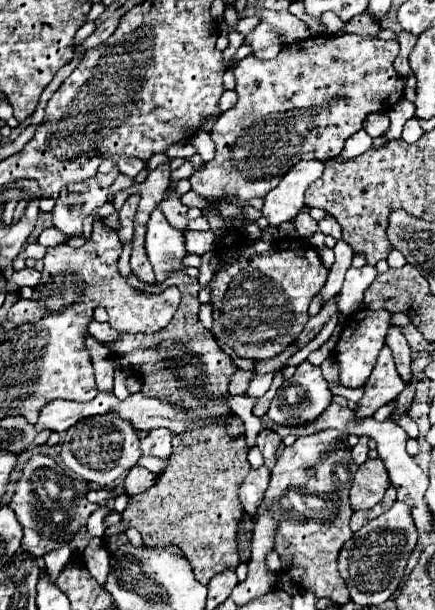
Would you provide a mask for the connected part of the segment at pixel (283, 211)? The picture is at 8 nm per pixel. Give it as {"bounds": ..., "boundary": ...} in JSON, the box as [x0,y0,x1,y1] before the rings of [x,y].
{"bounds":[262,161,324,227],"boundary":[[[302,161],[294,165],[282,177],[278,187],[264,197],[262,217],[268,219],[270,227],[278,227],[296,217],[296,213],[304,207],[304,191],[322,175],[322,165],[324,163],[320,161]]]}

